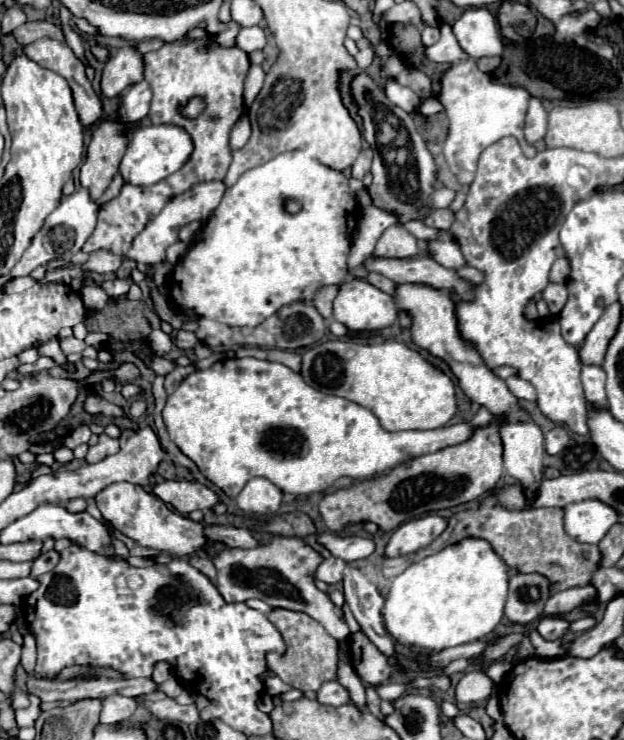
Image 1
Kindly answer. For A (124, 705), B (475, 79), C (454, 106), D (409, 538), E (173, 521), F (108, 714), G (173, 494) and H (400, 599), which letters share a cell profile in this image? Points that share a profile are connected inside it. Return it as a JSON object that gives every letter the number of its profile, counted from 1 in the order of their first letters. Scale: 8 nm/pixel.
{"A":1,"B":2,"C":2,"D":3,"E":4,"F":1,"G":5,"H":6}

